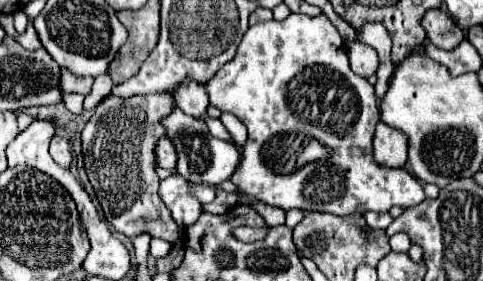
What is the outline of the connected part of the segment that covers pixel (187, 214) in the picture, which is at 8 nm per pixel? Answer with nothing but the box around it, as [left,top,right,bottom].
[159,175,202,233]

